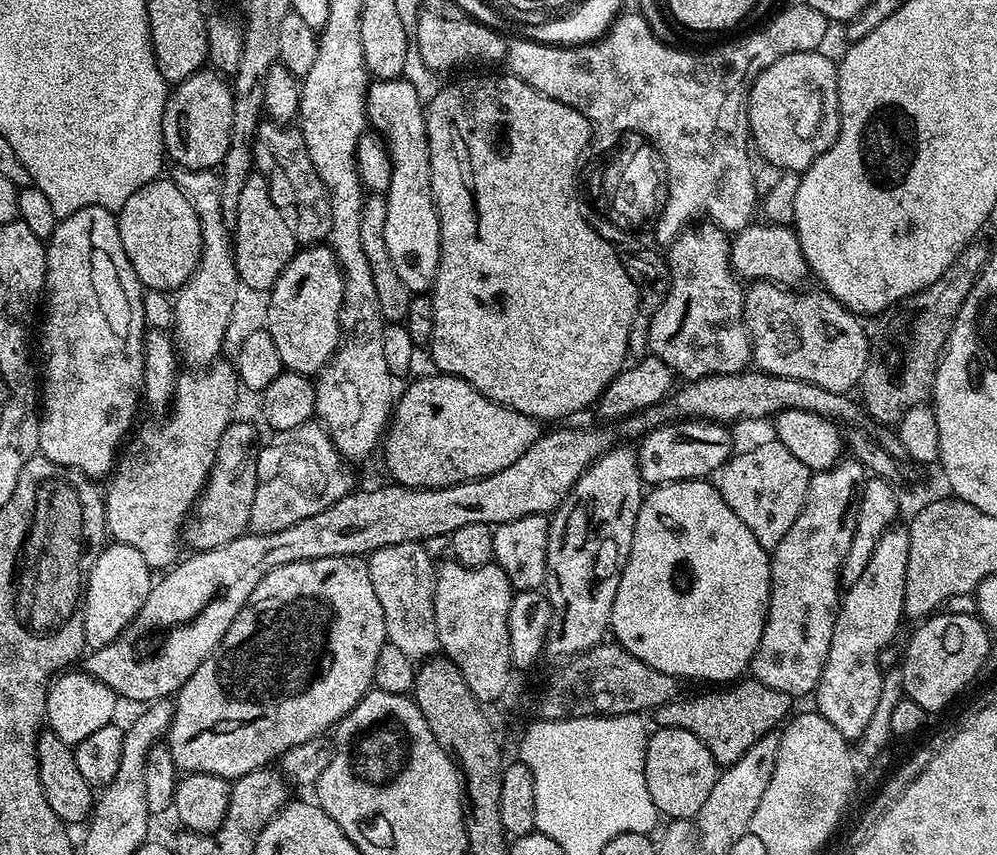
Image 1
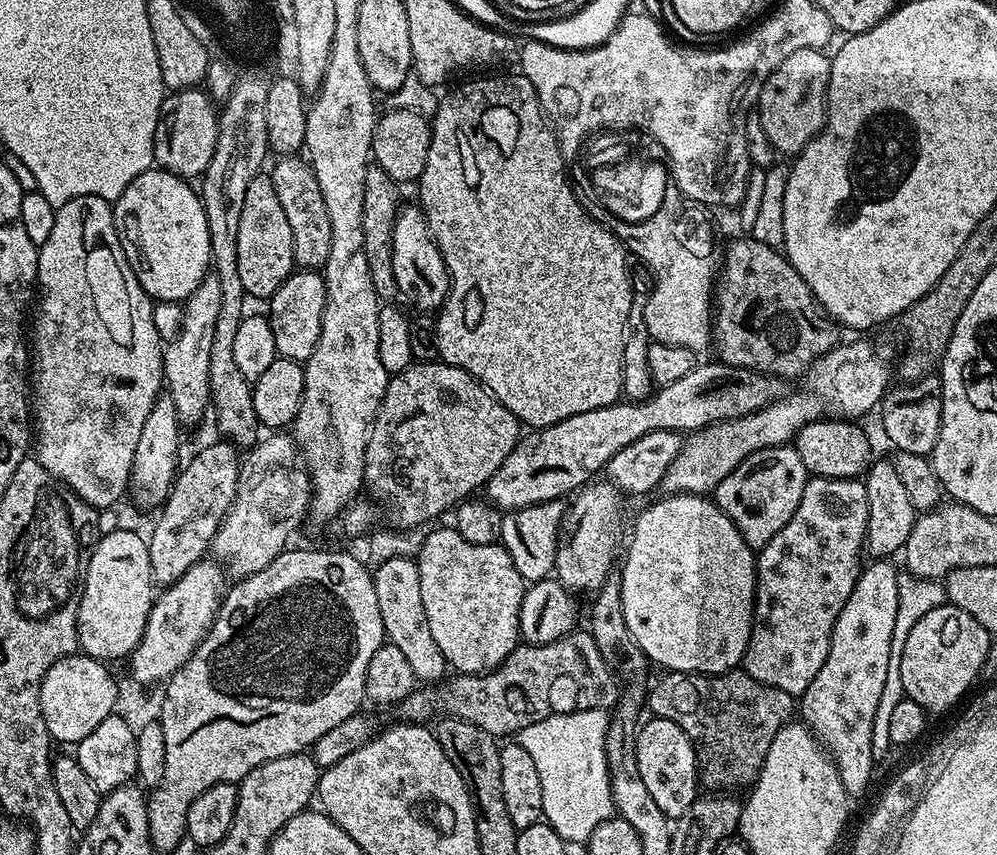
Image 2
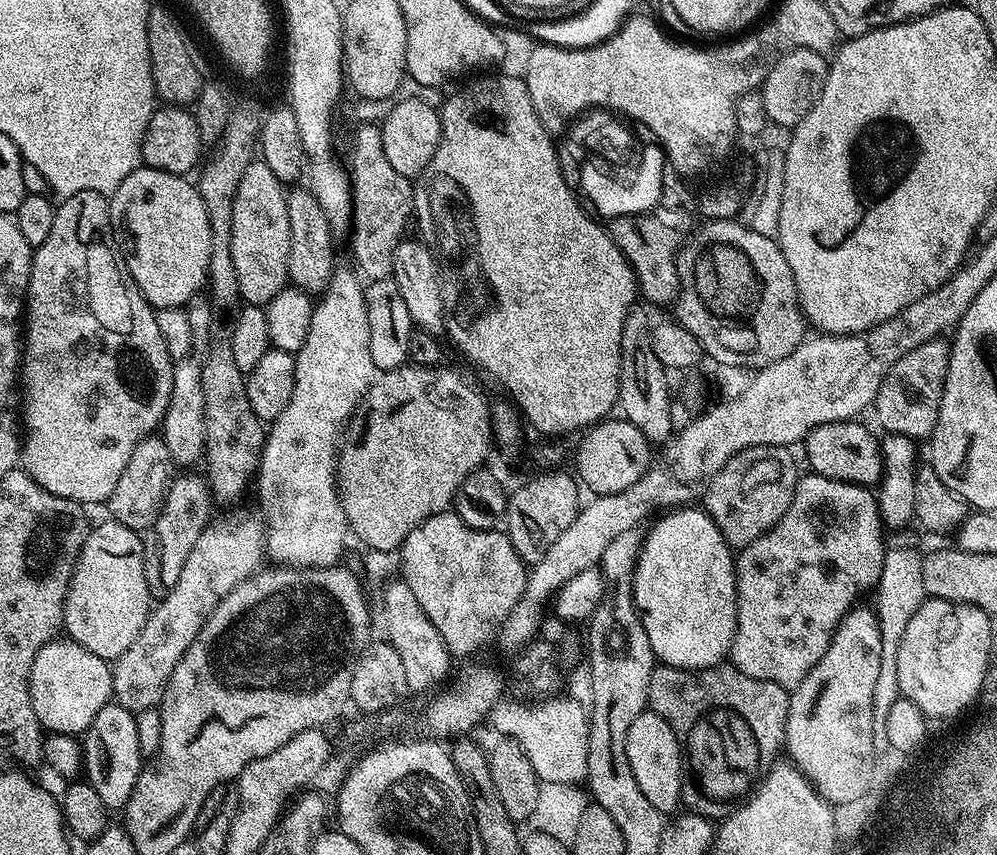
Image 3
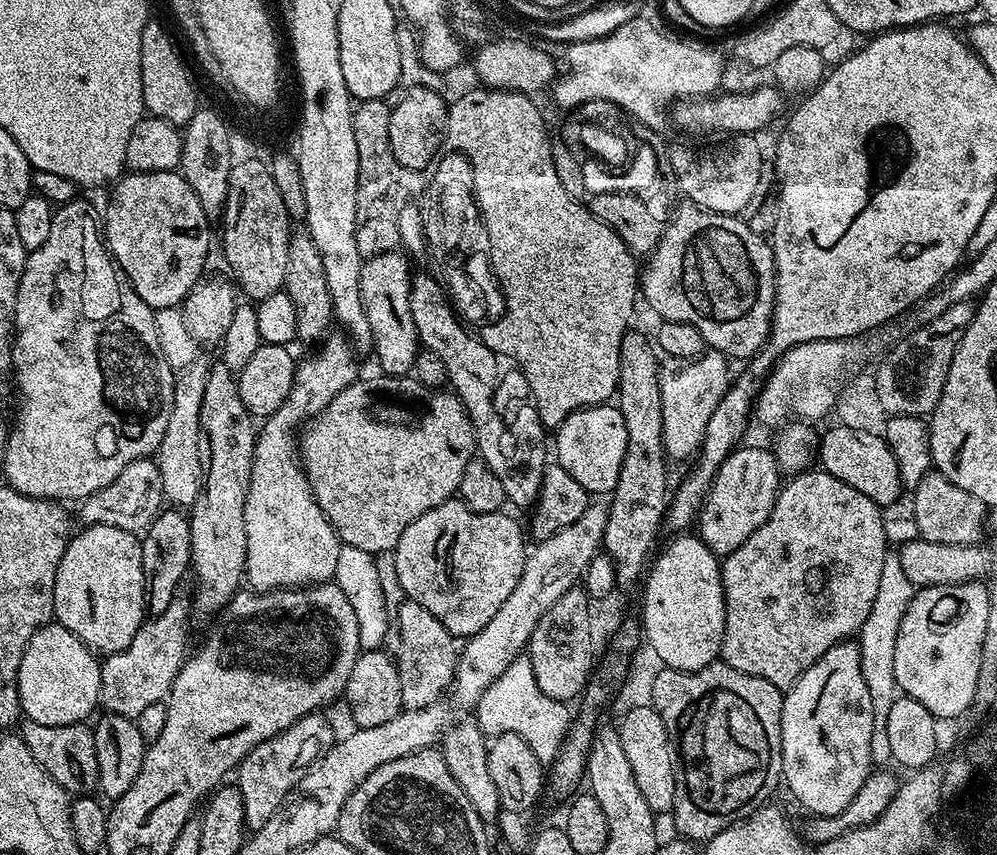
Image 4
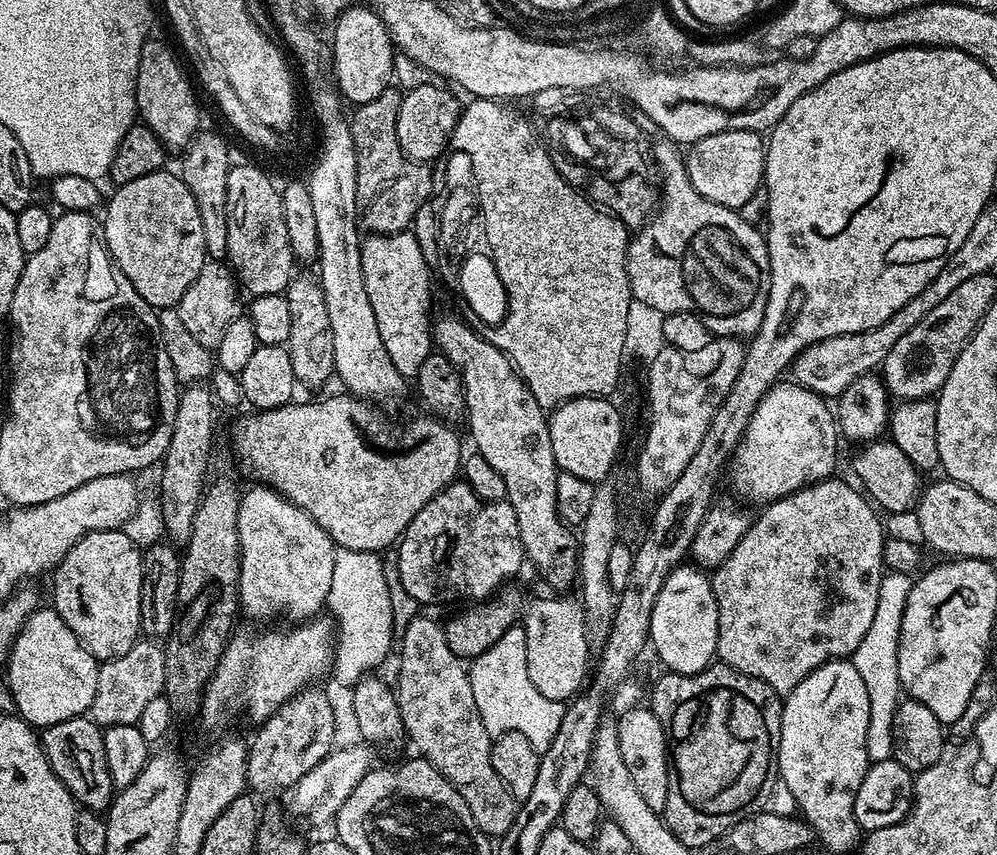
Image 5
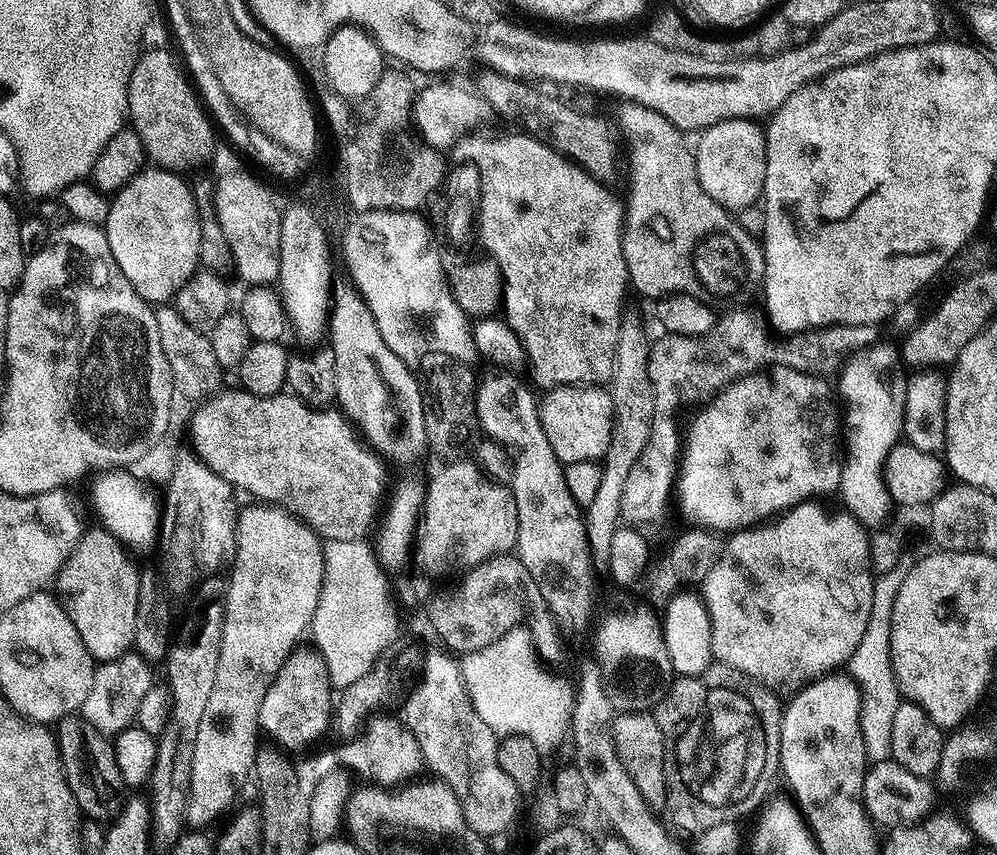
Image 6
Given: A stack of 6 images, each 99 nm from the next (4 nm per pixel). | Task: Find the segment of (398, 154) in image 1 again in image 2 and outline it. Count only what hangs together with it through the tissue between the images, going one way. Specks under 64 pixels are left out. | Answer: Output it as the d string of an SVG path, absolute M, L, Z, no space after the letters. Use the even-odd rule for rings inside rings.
M419 206L401 207L394 222L392 235L392 261L394 262L394 278L396 291L401 297L405 296L412 304L417 304L417 309L439 309L445 303L444 299L450 296L450 277L448 267L444 265L444 256L440 253L428 219L424 217L424 209Z

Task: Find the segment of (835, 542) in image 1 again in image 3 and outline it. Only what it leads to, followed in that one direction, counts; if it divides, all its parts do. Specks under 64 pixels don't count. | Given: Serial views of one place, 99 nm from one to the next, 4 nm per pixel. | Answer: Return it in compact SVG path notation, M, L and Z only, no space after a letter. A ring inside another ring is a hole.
M815 474L807 475L801 475L797 479L794 498L786 510L786 514L782 514L779 522L766 534L762 534L762 538L750 542L750 546L739 549L738 555L735 557L736 633L732 639L730 663L733 668L737 668L742 674L750 674L750 678L762 678L766 682L774 682L778 686L789 690L798 687L802 678L806 678L806 674L810 674L810 670L814 670L818 658L822 658L822 654L826 654L842 618L846 613L857 607L859 600L856 599L863 592L871 593L875 589L882 574L882 562L886 551L886 543L884 544L886 525L880 518L880 508L876 505L876 492L871 487L862 484L847 484L844 480L831 480Z

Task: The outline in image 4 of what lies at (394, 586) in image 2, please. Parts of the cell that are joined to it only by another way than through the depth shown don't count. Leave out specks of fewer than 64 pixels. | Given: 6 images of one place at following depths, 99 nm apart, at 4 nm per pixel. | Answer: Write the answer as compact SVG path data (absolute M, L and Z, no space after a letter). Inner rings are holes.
M405 599L394 625L401 630L401 650L395 657L400 675L400 689L405 709L431 708L444 691L453 687L458 655L457 641L448 633L446 626L418 602Z

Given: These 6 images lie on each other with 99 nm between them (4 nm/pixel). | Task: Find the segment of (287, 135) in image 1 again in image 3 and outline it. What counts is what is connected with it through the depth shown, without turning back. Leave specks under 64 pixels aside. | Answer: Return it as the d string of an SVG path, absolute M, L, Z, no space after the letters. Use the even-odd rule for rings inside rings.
M296 186L286 195L286 215L290 217L289 281L309 294L323 294L338 267L336 248L332 245L334 233L326 222L326 214L322 214L318 198L307 187Z

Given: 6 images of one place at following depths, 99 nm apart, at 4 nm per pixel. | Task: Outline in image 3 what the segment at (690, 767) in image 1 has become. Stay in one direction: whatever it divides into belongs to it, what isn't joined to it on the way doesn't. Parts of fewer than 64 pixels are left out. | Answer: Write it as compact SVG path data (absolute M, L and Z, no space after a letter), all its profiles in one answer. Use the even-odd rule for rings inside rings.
M646 710L630 722L630 730L626 734L626 759L630 761L630 771L638 782L642 794L654 810L672 814L681 807L686 779L686 760L682 755L680 740L674 734L670 722L658 713Z

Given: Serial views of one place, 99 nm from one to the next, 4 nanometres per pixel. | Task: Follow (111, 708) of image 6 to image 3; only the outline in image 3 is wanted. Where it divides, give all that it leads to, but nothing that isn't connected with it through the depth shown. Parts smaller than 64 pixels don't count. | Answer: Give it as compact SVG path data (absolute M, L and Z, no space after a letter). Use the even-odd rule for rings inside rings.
M236 512L225 520L217 519L209 523L204 532L198 534L198 542L194 542L194 550L190 550L190 558L186 558L186 566L182 566L178 582L165 591L157 603L161 604L149 611L148 621L142 626L138 638L134 638L130 650L126 650L126 654L111 665L115 703L138 713L157 707L164 699L174 666L182 662L186 650L190 650L202 626L206 626L210 614L214 614L230 590L237 588L247 576L253 575L261 567L260 559L263 561L266 556L266 528L261 517L256 516Z

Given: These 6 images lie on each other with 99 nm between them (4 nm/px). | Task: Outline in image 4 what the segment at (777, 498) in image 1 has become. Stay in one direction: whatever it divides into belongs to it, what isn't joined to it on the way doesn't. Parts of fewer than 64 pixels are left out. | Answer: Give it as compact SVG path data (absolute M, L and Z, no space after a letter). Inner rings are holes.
M737 447L721 463L718 474L712 480L712 489L708 492L698 517L698 535L700 540L718 558L728 556L774 510L774 502L782 487L782 469L776 462L775 455L764 448Z

